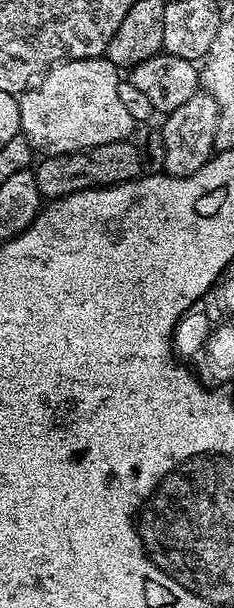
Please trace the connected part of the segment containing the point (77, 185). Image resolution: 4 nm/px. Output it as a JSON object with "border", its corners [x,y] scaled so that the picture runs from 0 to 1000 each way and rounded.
{"border":[[[551,229],[504,235],[453,235],[397,245],[363,245],[333,252],[269,252],[226,258],[192,257],[171,273],[150,273],[154,311],[188,327],[269,327],[282,321],[316,321],[333,314],[372,311],[449,311],[457,304],[517,304],[543,298],[573,298],[615,285],[607,255],[590,248],[577,230]]]}

